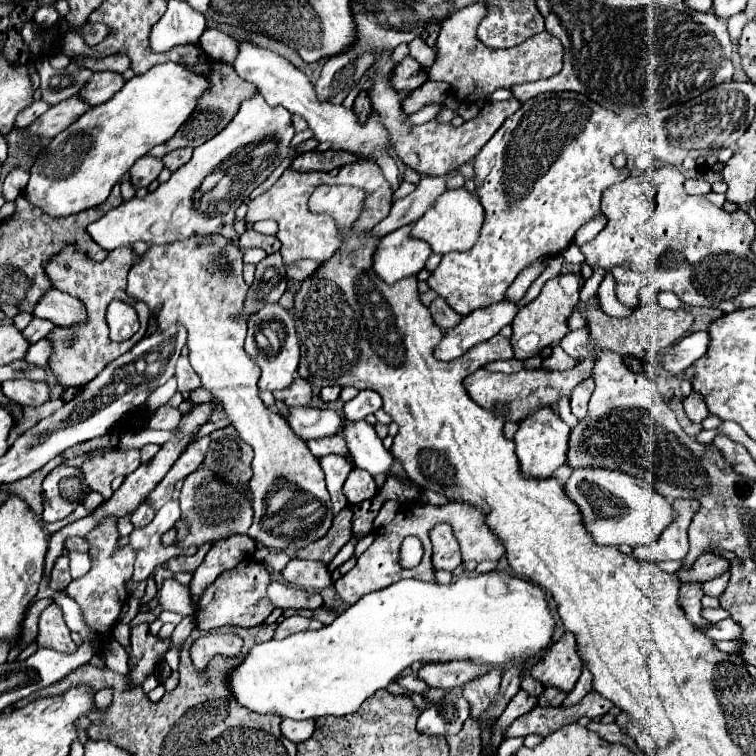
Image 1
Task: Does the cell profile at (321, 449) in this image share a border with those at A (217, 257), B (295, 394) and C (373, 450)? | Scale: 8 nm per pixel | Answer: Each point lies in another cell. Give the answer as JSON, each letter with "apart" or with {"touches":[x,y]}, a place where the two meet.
{"A":{"touches":[311,451]},"B":"apart","C":{"touches":[344,442]}}

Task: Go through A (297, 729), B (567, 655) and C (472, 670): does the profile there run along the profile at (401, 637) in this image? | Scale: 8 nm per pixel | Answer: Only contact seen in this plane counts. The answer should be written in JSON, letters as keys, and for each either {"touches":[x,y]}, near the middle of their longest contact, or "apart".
{"A":{"touches":[298,719]},"B":{"touches":[542,653]},"C":{"touches":[459,660]}}

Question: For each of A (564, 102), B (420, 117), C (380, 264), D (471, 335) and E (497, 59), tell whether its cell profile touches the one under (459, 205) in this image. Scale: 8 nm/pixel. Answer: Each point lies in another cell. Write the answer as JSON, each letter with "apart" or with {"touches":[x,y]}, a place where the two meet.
{"A":{"touches":[478,228]},"B":"apart","C":{"touches":[419,239]},"D":"apart","E":"apart"}

